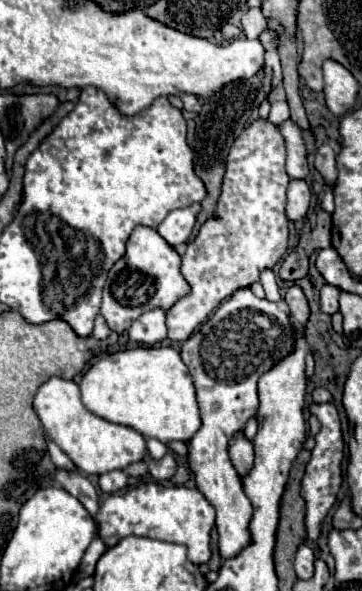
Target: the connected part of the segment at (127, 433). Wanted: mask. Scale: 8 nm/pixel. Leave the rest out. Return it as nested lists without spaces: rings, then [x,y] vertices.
[[[52,376],[38,388],[34,398],[34,410],[46,430],[46,434],[60,446],[64,454],[76,464],[82,474],[106,474],[112,470],[124,470],[128,464],[140,462],[146,454],[146,438],[130,426],[108,422],[92,414],[80,400],[80,388],[74,380]]]

